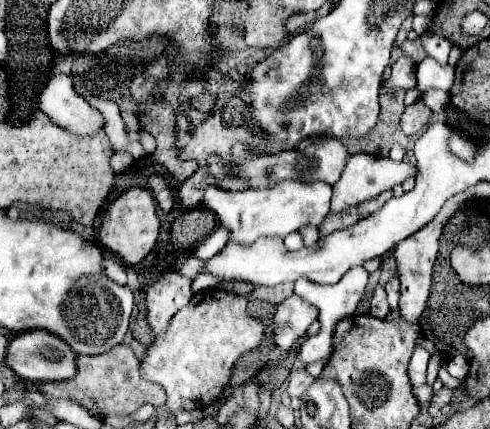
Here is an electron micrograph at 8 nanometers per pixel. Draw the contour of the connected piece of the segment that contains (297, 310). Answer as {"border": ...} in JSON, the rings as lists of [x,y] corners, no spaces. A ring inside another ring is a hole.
{"border":[[[298,296],[286,298],[278,304],[274,314],[274,338],[276,346],[282,350],[292,348],[292,344],[302,338],[308,326],[318,318],[318,310]]]}

